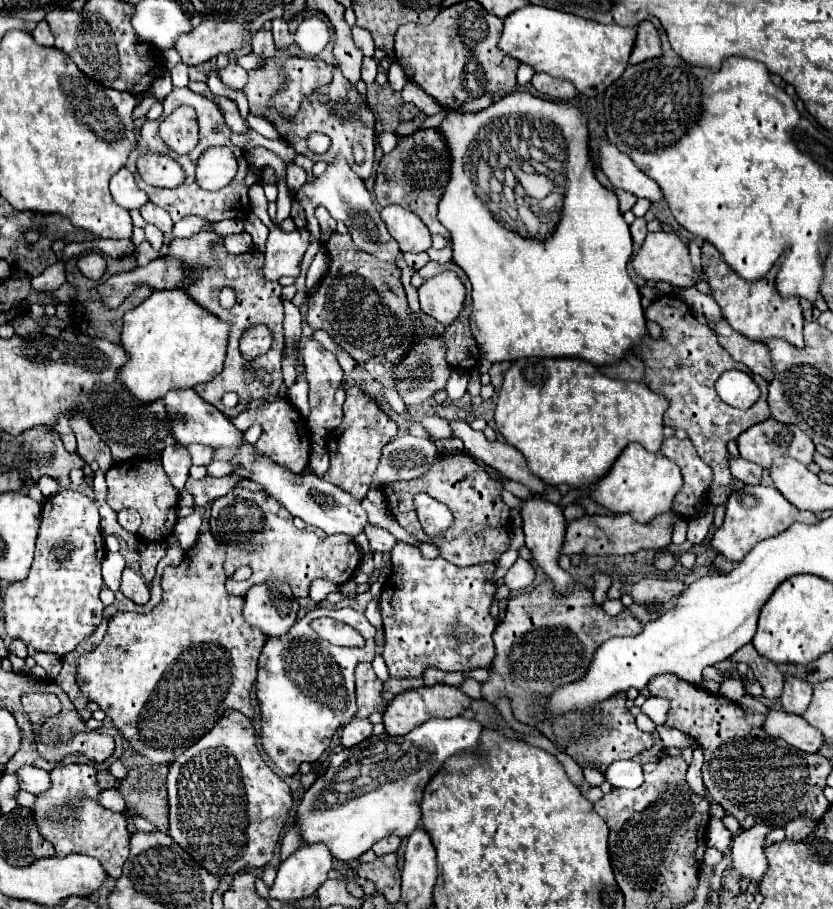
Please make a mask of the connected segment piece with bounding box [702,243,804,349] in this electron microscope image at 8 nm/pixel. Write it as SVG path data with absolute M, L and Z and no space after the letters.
M712 243L702 245L702 267L704 267L704 277L712 289L712 295L716 299L716 303L720 305L724 319L730 323L730 327L734 331L742 333L744 337L748 337L752 341L760 341L760 343L766 343L768 339L784 339L798 349L804 347L804 339L802 339L804 317L802 317L802 309L800 309L800 299L798 297L782 299L776 293L776 289L774 289L776 269L774 267L758 283L748 283L748 281L740 279L724 263L722 255L716 251L716 247Z

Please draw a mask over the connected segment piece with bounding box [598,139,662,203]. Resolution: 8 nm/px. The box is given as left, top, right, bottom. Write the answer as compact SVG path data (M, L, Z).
M602 139L598 145L598 161L600 169L616 189L624 189L636 197L646 197L652 203L662 199L660 187L650 177L646 177L628 155L618 151L616 145L606 139Z

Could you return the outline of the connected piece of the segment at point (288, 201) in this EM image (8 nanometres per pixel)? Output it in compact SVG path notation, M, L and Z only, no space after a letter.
M278 179L277 186L278 186L278 196L276 200L277 204L276 225L279 226L284 219L290 216L292 207L292 198L289 194L289 189L285 180Z

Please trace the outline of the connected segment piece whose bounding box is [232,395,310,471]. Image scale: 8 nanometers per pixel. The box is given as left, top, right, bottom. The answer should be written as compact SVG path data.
M284 395L278 397L278 401L270 403L268 407L256 407L256 409L248 409L242 411L238 415L238 419L232 419L232 423L240 429L246 431L250 425L260 423L262 425L262 435L258 439L258 449L260 453L272 457L274 463L290 467L292 471L304 471L308 467L308 459L310 459L310 431L304 423L300 423L300 413L294 411L294 407L286 401Z

